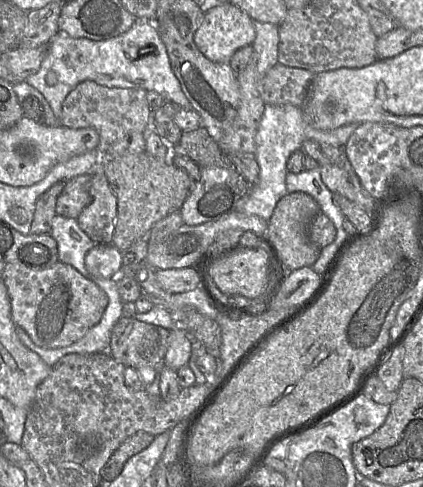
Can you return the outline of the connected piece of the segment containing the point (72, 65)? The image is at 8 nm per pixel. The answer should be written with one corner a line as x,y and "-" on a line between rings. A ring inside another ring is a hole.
136,20
125,33
105,40
72,38
59,32
49,42
40,68
26,78
26,82
45,97
59,125
65,98
79,83
86,80
108,88
141,88
147,92
155,91
166,101
174,102
182,109
191,109
171,68
166,46
151,21
-
50,71
57,75
54,85
49,85
46,81

